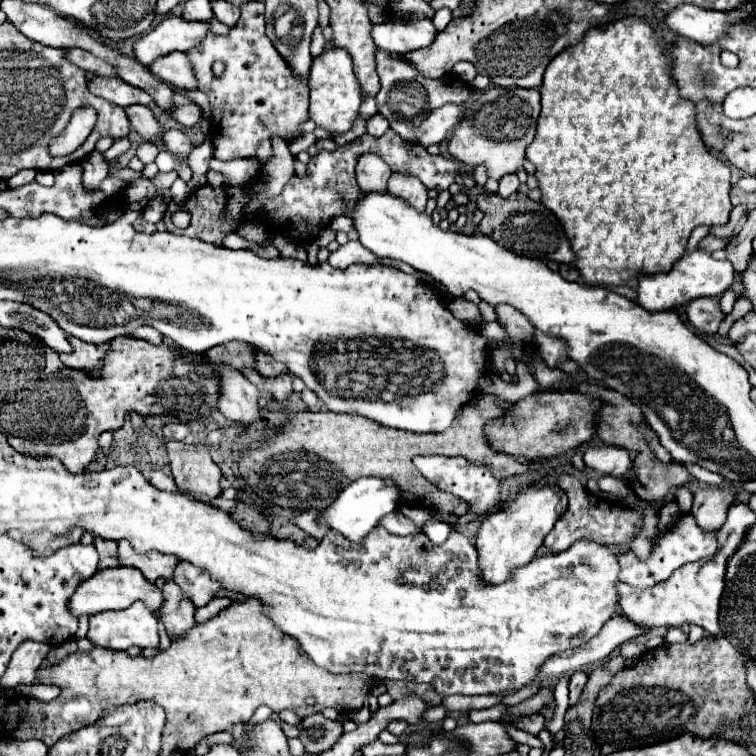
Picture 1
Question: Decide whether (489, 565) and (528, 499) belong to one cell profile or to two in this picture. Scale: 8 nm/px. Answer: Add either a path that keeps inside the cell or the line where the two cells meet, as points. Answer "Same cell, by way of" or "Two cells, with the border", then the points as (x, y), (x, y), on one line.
Same cell, by way of (495, 540)

